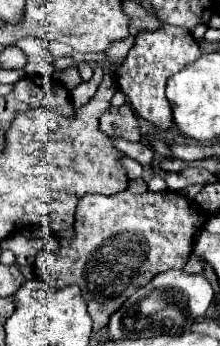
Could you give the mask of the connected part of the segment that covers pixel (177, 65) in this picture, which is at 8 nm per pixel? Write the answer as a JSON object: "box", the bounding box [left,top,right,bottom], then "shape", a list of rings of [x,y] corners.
{"box":[116,25,202,131],"shape":[[[160,25],[156,31],[140,31],[136,35],[134,47],[130,49],[126,61],[122,63],[122,67],[116,73],[116,83],[118,83],[120,91],[130,99],[132,107],[136,109],[136,113],[140,117],[154,123],[158,129],[166,131],[166,129],[170,129],[174,125],[170,103],[168,103],[168,99],[164,95],[166,81],[174,73],[182,71],[186,65],[198,61],[200,55],[202,53],[198,49],[196,39],[184,27]]]}

